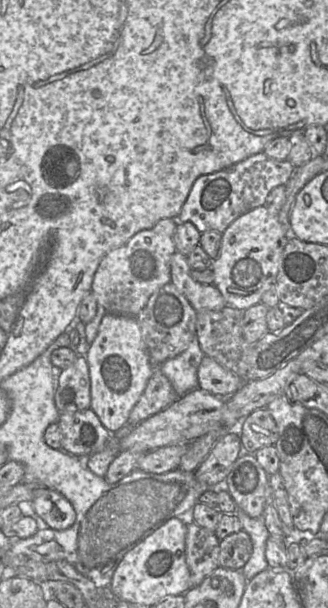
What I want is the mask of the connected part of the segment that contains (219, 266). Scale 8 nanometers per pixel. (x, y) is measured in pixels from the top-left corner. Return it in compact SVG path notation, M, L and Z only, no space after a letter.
M265 206L250 210L227 227L222 233L219 256L210 265L214 273L213 285L222 293L227 306L245 311L261 303L263 294L275 284L282 253L290 238L296 238L296 236L287 232L279 222L278 215L270 213Z

